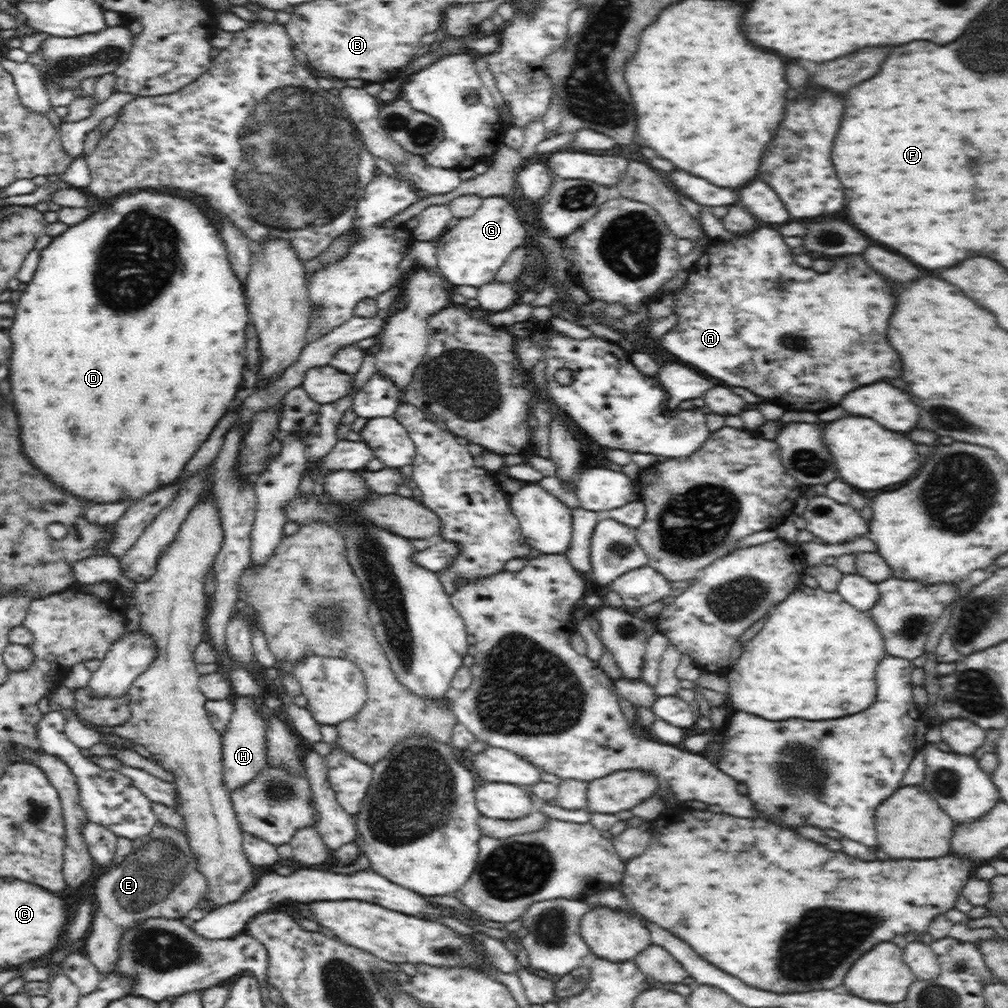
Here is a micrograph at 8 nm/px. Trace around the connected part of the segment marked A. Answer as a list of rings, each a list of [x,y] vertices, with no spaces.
[[[760,228],[744,238],[734,240],[732,244],[730,242],[710,242],[706,246],[704,254],[700,256],[694,272],[686,281],[688,284],[686,284],[684,292],[676,294],[676,302],[674,302],[676,303],[674,312],[678,314],[678,326],[662,338],[662,346],[670,354],[674,354],[680,362],[698,366],[728,386],[748,388],[750,392],[754,392],[758,396],[766,396],[774,404],[778,404],[786,410],[804,410],[806,402],[808,404],[816,404],[816,402],[836,404],[850,392],[850,388],[874,384],[882,378],[890,378],[890,380],[900,378],[900,358],[896,358],[896,352],[892,350],[892,346],[888,346],[888,336],[884,334],[884,330],[888,330],[888,318],[892,318],[892,294],[888,294],[888,282],[882,278],[882,274],[870,270],[870,266],[864,262],[864,258],[860,254],[842,256],[842,258],[834,260],[834,268],[830,272],[818,274],[818,272],[802,268],[794,262],[790,248],[786,246],[786,242],[782,240],[782,236],[776,230]]]

